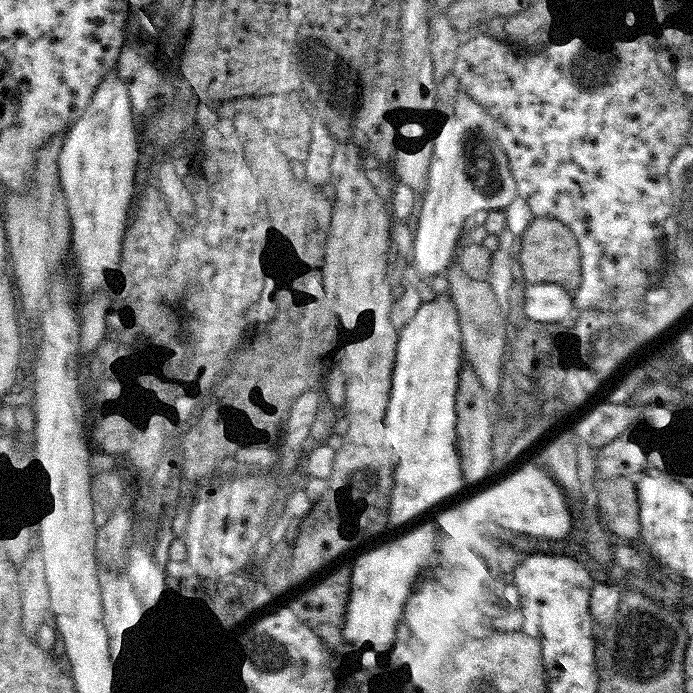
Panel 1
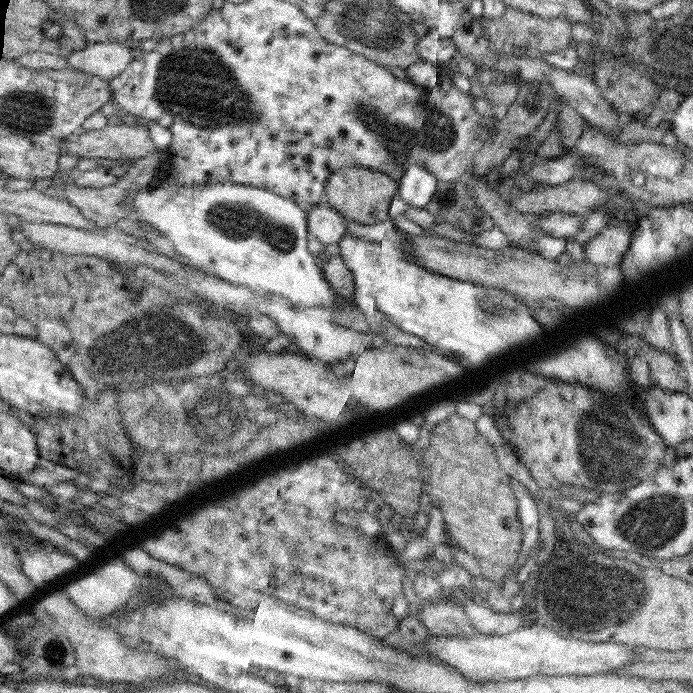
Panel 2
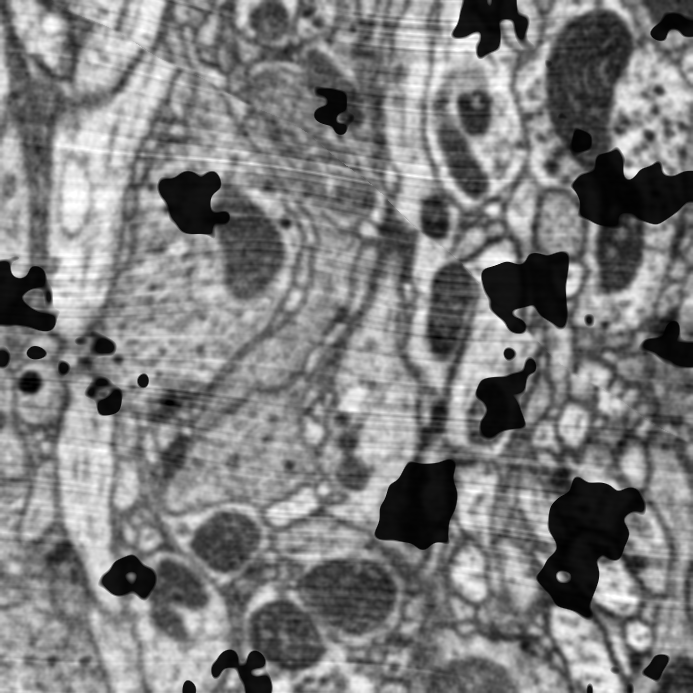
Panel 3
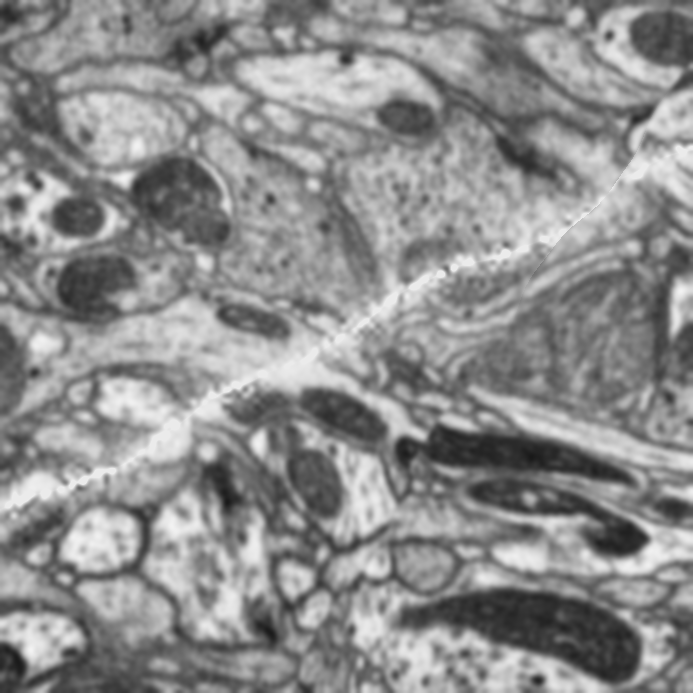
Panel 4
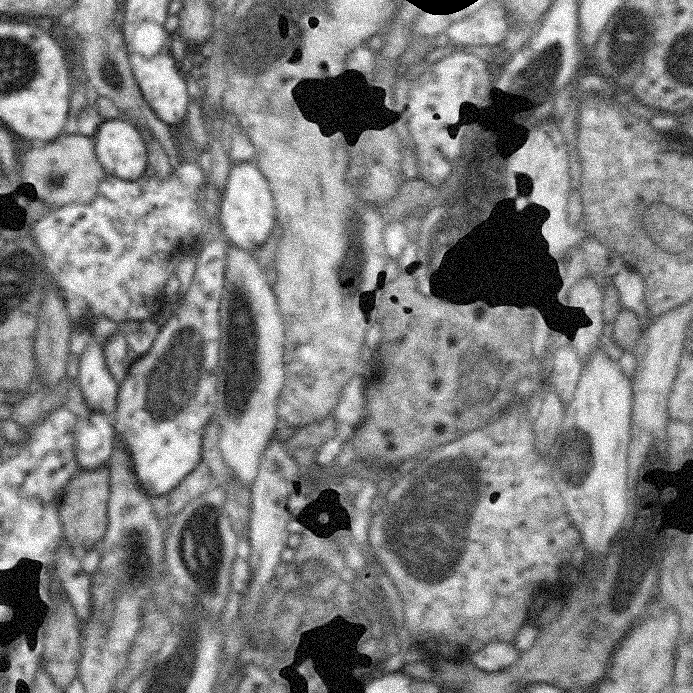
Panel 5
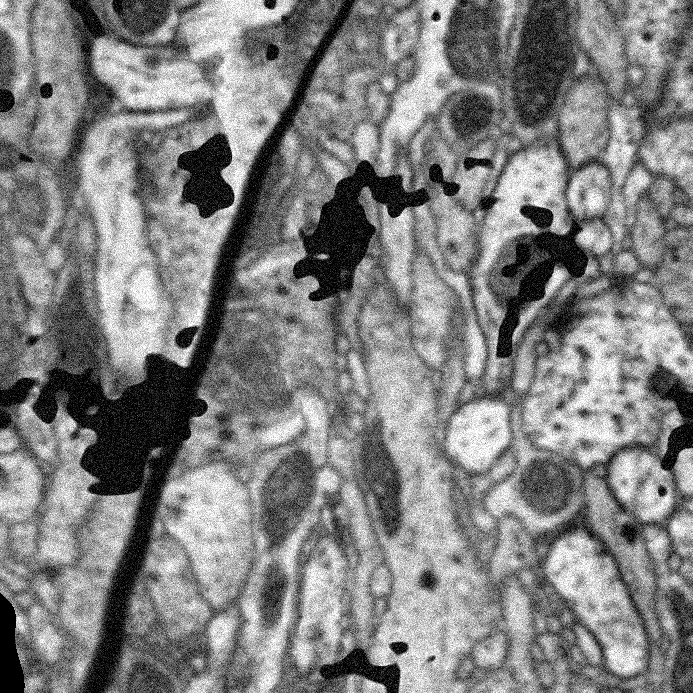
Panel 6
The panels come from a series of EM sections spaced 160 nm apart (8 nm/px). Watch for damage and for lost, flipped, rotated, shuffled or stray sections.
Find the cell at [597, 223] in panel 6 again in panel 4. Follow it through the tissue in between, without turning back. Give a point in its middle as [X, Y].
[319, 609]

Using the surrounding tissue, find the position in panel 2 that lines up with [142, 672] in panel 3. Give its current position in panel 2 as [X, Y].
[639, 641]

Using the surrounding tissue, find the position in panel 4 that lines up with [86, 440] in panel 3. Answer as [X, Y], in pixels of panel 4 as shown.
[288, 76]

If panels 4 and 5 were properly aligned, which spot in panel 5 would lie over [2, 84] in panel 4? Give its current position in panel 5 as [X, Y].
[573, 50]

